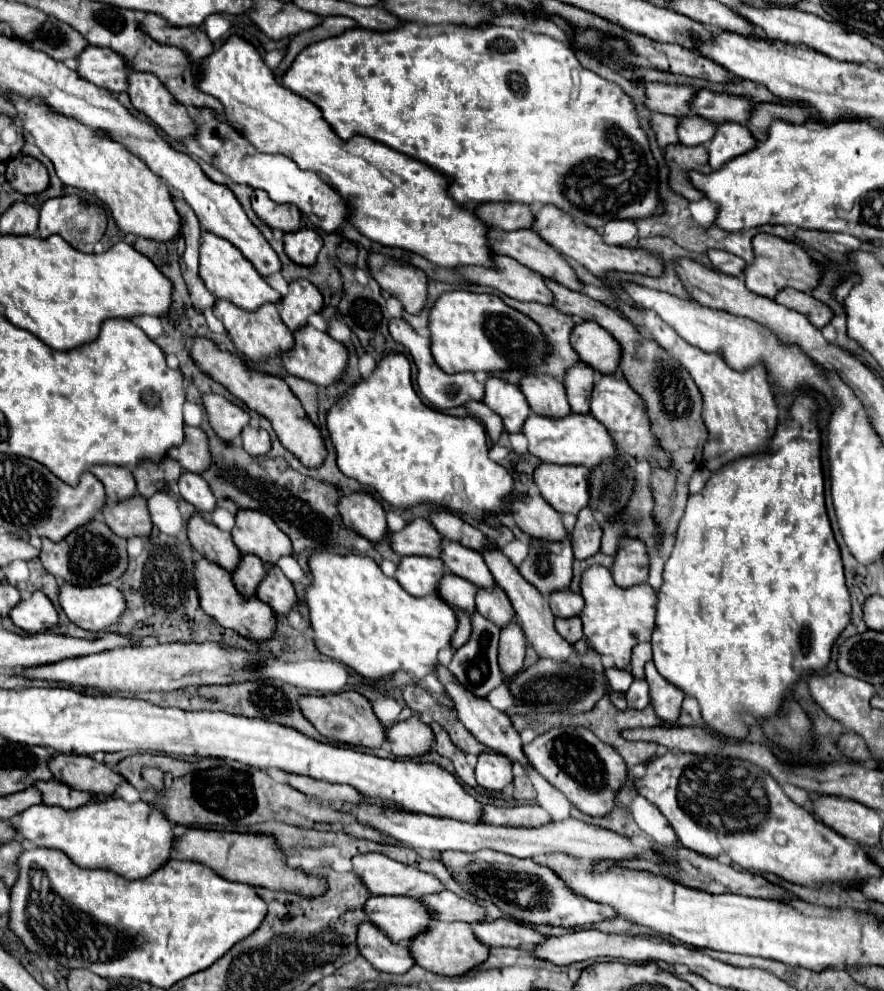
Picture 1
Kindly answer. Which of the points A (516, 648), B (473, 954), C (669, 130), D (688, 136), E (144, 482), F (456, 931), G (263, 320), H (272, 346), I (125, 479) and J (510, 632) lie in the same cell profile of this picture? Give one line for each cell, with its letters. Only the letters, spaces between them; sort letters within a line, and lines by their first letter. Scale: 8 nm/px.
A J
B F
C
D
E
G H
I

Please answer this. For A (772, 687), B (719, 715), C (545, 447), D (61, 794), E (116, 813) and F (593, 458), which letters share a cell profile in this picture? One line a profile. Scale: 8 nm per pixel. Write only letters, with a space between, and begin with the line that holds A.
A B
C F
D
E

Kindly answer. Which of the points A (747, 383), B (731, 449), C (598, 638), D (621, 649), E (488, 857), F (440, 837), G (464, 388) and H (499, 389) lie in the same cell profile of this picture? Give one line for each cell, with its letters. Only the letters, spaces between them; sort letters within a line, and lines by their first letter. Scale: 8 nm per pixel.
A B
C D
E
F
G
H

